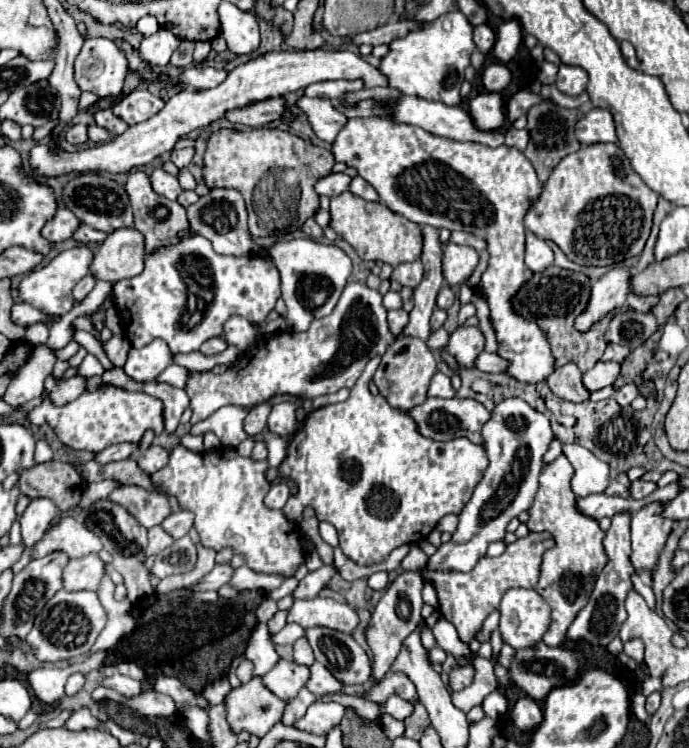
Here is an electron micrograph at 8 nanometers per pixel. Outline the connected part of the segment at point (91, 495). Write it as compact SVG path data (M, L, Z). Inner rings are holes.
M105 480L105 482L99 482L99 484L89 484L89 486L85 488L83 498L81 498L81 506L87 508L87 506L91 506L95 500L107 498L115 486L117 486L115 480Z

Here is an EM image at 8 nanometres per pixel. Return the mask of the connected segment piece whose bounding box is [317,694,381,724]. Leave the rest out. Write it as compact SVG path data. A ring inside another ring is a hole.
M327 694L323 698L317 698L317 702L339 702L339 704L351 704L355 708L355 712L359 714L359 718L363 720L363 724L371 724L375 720L379 720L381 708L373 702L365 702L363 698L355 698L355 696L347 696L347 694Z

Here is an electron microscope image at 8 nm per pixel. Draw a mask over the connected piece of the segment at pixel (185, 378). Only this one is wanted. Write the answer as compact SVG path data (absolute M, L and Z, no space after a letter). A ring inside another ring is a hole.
M171 364L157 380L159 380L159 382L167 382L167 384L177 386L177 388L185 388L187 382L189 382L189 370L185 370L185 368L179 366L179 364Z

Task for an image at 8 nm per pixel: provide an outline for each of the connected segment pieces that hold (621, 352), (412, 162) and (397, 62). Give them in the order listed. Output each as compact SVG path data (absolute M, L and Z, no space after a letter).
M607 344L607 350L605 350L605 354L603 354L603 362L609 362L609 360L613 360L613 362L623 362L625 358L627 358L627 354L629 354L631 350L629 348L625 348L625 346L617 346L617 344Z
M371 116L371 118L349 118L345 128L333 142L333 156L337 162L353 166L357 174L377 190L381 202L385 202L393 212L413 220L419 226L429 224L439 230L447 228L451 232L465 230L487 242L489 266L481 278L481 286L485 300L491 308L493 328L497 332L497 344L499 344L497 354L511 362L507 374L511 374L519 382L537 384L541 380L547 380L555 372L555 362L549 344L545 342L545 336L541 334L541 330L537 330L535 322L525 322L523 318L517 318L513 310L509 310L509 298L519 290L521 282L531 278L531 270L523 262L525 254L523 216L525 210L529 208L529 200L541 194L541 182L531 162L525 158L525 154L509 146L489 148L475 142L455 142L449 138L433 136L417 126L395 124L385 118Z
M459 10L449 12L441 18L437 18L435 22L421 26L417 32L409 32L405 38L401 38L397 42L391 42L389 44L391 50L381 60L379 70L389 78L389 84L393 88L401 90L407 96L417 96L417 98L423 98L423 100L435 100L435 102L443 102L447 106L459 106L461 104L459 88L465 80L463 70L469 66L469 56L475 50L475 42L473 42L471 32L473 32L473 26L467 22L467 18Z

